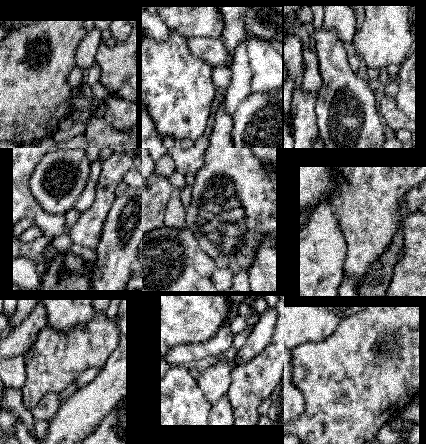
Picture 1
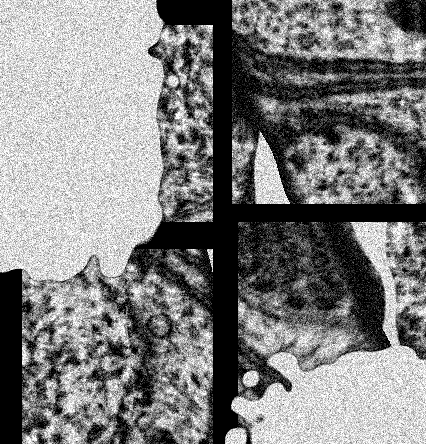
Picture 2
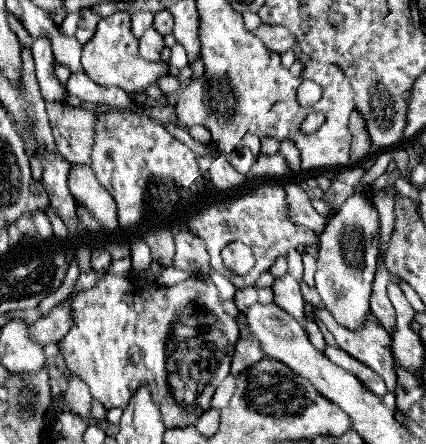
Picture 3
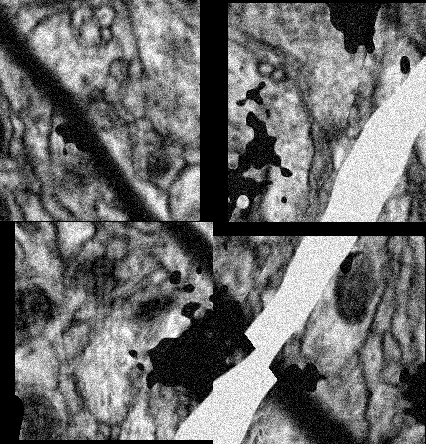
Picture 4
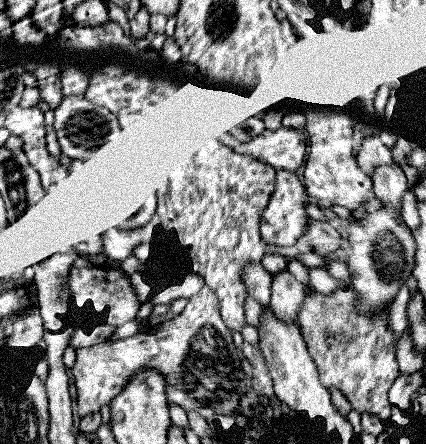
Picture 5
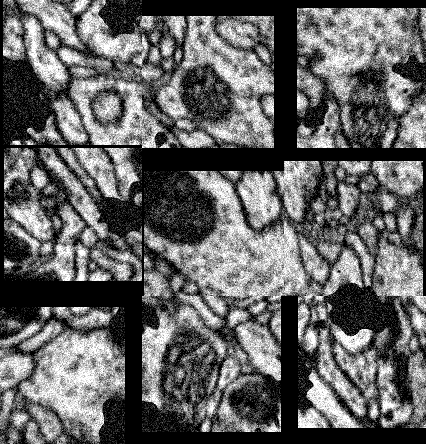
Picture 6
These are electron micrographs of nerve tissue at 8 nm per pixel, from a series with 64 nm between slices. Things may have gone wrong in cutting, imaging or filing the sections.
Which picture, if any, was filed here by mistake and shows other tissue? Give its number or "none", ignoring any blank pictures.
2

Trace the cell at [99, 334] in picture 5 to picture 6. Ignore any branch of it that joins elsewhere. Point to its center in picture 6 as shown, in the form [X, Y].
[9, 372]

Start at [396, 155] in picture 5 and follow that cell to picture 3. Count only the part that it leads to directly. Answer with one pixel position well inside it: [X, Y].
[402, 187]

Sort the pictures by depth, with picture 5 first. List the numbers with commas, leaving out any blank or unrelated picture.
5, 1, 4, 3, 6

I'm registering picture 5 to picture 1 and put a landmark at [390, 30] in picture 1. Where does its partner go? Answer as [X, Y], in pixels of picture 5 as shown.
[323, 167]

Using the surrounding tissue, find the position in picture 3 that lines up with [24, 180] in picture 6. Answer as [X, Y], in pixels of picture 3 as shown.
[31, 230]

